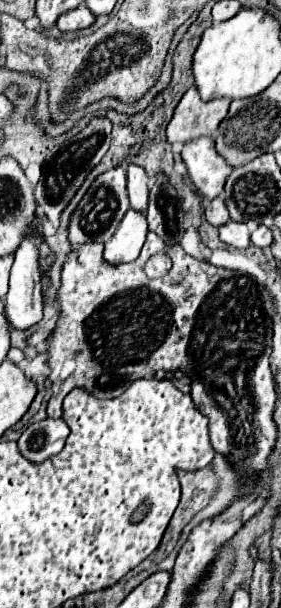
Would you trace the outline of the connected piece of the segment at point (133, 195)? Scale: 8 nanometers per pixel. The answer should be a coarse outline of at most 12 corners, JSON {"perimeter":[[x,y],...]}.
{"perimeter":[[128,165],[130,207],[146,213],[148,177],[138,165]]}

